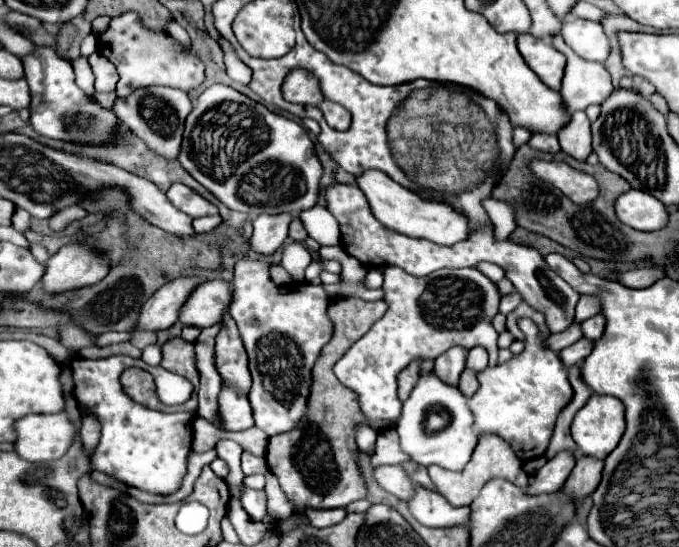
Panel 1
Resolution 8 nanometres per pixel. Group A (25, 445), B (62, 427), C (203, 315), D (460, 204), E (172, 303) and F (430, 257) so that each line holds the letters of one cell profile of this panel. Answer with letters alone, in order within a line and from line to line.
A B
C
D F
E

